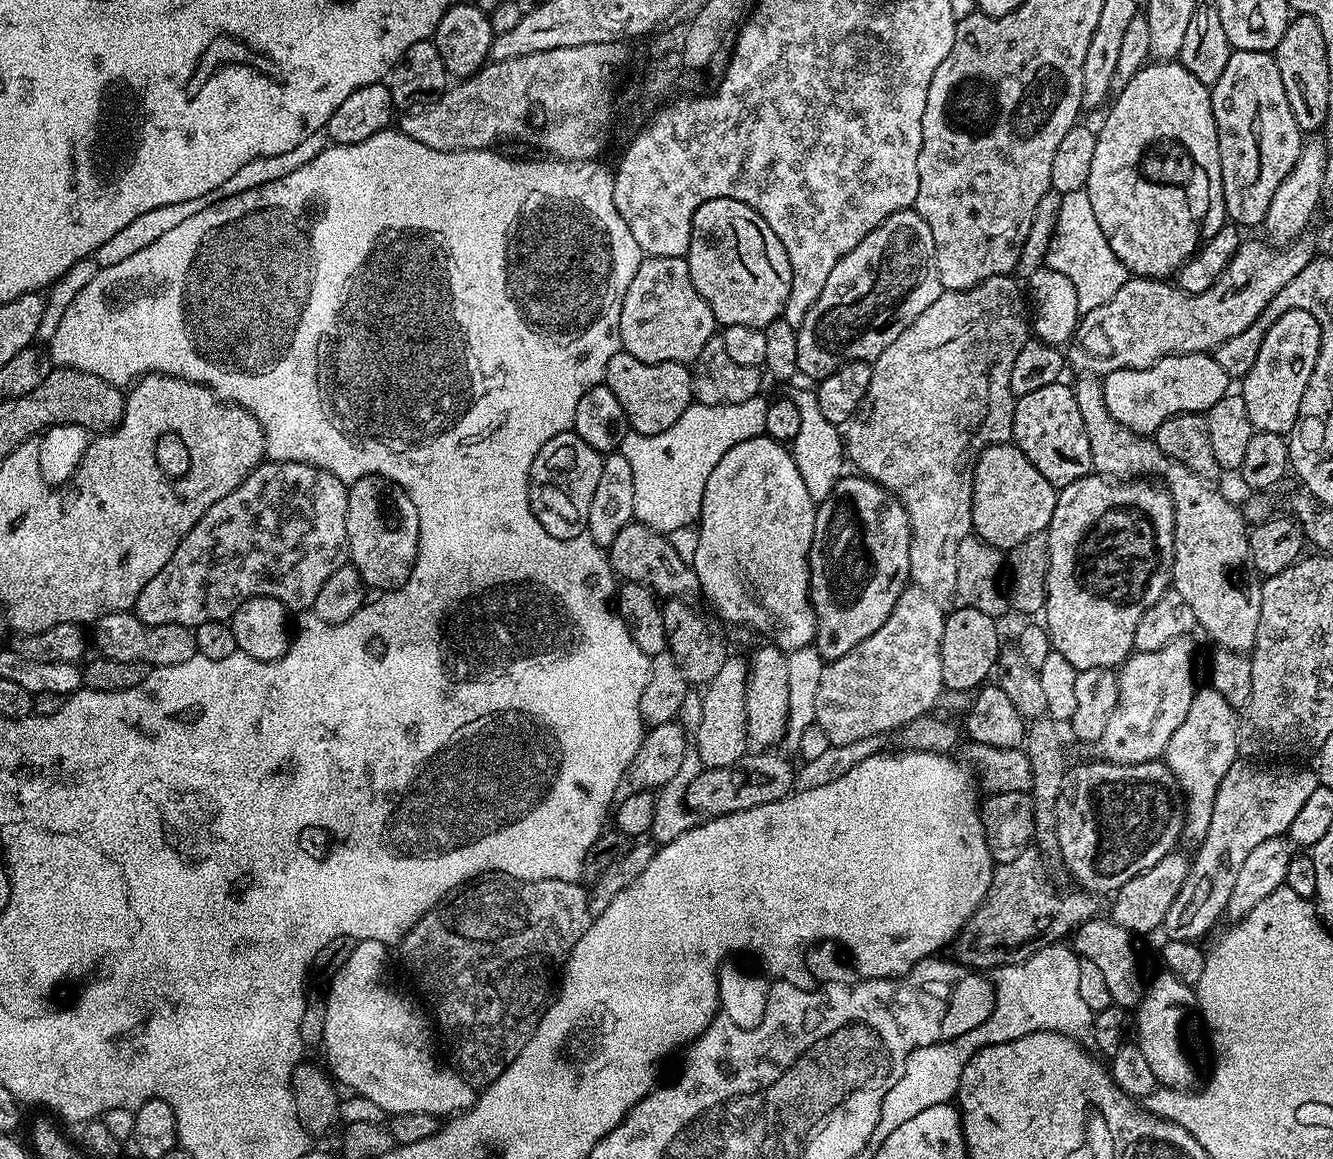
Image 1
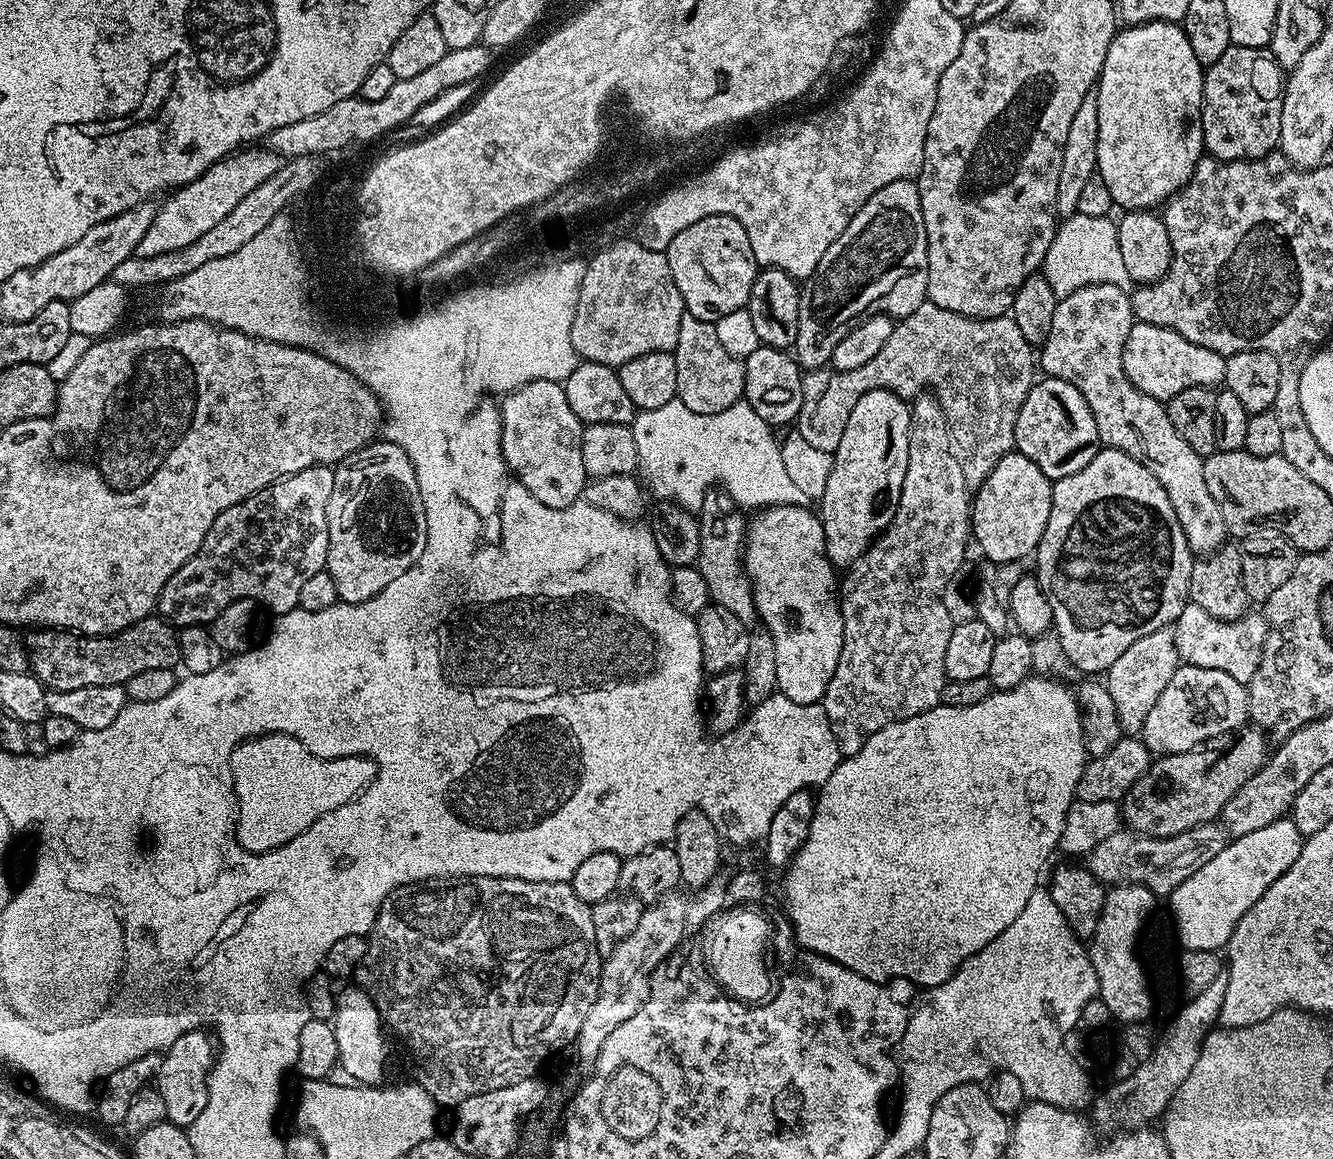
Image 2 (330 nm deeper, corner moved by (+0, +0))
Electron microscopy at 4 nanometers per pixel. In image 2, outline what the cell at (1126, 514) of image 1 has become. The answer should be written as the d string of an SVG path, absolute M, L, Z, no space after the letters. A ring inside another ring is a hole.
M1101 447L1100 453L1086 467L1078 470L1078 474L1070 474L1066 478L1055 481L1052 486L1050 518L1046 522L1046 530L1042 534L1040 545L1036 547L1034 553L1034 561L1036 560L1034 575L1050 602L1052 626L1057 638L1061 640L1065 661L1068 664L1072 663L1080 672L1088 672L1084 674L1107 673L1109 666L1122 654L1122 650L1134 646L1138 638L1146 634L1154 634L1165 626L1171 625L1188 600L1188 575L1192 569L1193 559L1193 549L1188 547L1184 531L1178 526L1174 506L1170 506L1170 498L1166 498L1166 490L1162 490L1162 482L1158 482L1158 478L1154 478L1154 474L1150 474L1150 470L1142 466L1142 462L1130 458L1130 454L1120 451L1119 448Z

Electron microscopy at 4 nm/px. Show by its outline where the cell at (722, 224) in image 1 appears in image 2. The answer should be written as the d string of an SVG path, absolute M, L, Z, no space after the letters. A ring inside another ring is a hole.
M707 216L694 222L694 226L686 226L686 230L682 230L682 234L670 242L666 255L670 262L670 274L674 274L674 282L684 299L687 315L714 322L730 314L730 310L738 310L747 305L756 281L758 265L742 222L733 216Z

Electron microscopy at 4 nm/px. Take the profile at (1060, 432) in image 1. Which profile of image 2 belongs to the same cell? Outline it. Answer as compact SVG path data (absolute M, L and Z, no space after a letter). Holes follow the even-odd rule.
M1040 378L1033 383L1032 389L1026 394L1026 402L1022 402L1022 410L1018 410L1018 422L1014 426L1016 435L1015 451L1021 452L1042 474L1055 482L1070 474L1078 474L1089 462L1100 453L1101 442L1098 426L1094 422L1094 414L1090 414L1090 406L1082 394L1070 382L1055 378Z

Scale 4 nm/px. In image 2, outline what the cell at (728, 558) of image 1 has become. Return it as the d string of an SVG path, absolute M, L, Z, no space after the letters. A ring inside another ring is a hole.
M774 504L751 517L746 528L743 562L752 594L754 612L761 616L774 642L774 666L779 695L799 704L819 704L834 674L842 648L842 614L838 599L838 576L824 554L824 531L819 515L803 504Z

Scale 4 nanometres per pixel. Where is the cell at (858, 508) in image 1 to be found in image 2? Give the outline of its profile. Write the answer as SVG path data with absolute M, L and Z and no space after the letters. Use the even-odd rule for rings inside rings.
M885 388L862 394L854 410L850 410L850 422L846 422L842 442L838 442L838 450L832 457L833 468L825 492L818 499L824 554L837 569L855 564L869 544L891 524L902 494L902 478L906 478L910 429L909 401Z

